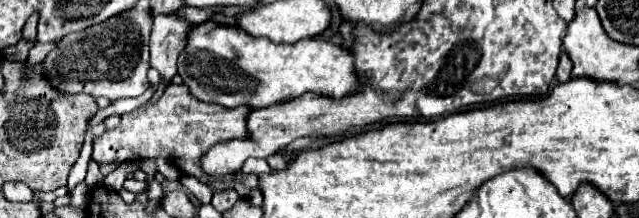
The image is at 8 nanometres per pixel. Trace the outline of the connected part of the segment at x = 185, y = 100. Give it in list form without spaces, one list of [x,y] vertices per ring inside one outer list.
[[[169,83],[165,87],[165,93],[153,103],[149,101],[143,105],[137,113],[125,113],[121,115],[121,123],[113,131],[105,131],[101,137],[95,137],[93,141],[93,159],[97,163],[125,163],[125,161],[137,161],[137,159],[151,159],[151,157],[163,157],[171,161],[179,171],[193,175],[201,179],[203,183],[211,185],[215,191],[231,189],[235,177],[229,179],[215,179],[211,181],[207,175],[203,175],[199,167],[201,155],[215,143],[247,137],[245,119],[249,107],[235,107],[227,109],[221,105],[207,105],[199,99],[195,99],[187,85],[175,85]]]

